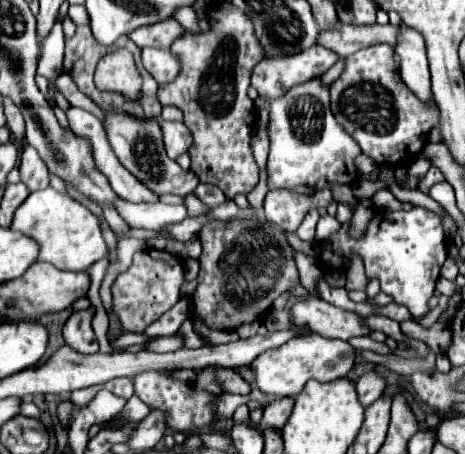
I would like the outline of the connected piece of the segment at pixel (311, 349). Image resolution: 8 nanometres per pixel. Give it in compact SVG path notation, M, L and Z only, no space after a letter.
M316 333L306 337L294 337L276 349L264 351L260 357L256 357L256 361L252 361L250 365L250 369L254 371L252 387L260 389L266 395L296 397L304 389L306 381L310 379L328 383L344 377L352 369L354 359L356 359L356 351L346 341L326 339Z

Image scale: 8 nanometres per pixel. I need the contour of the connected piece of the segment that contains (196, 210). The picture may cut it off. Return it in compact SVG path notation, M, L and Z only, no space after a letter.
M192 193L186 197L186 205L188 205L188 213L190 213L190 217L194 217L194 215L202 215L202 213L208 211L208 207L202 205L200 199L196 199Z

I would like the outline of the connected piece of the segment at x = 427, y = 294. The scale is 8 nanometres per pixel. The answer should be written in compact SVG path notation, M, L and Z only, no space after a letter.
M412 207L410 211L376 209L360 239L356 239L350 229L352 225L346 221L338 231L320 241L320 261L324 267L348 271L352 265L352 255L360 255L368 279L378 279L382 291L392 295L396 303L406 305L416 321L426 317L430 313L428 301L434 295L434 285L440 277L442 263L448 257L448 249L444 249L444 231L440 217L424 207Z

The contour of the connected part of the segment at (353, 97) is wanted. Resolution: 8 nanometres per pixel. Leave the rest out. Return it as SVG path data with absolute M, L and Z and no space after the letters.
M388 43L372 45L346 57L342 75L332 83L330 101L336 121L344 125L360 149L378 165L410 163L426 145L430 129L440 123L440 111L434 99L418 99L400 79L394 49Z

